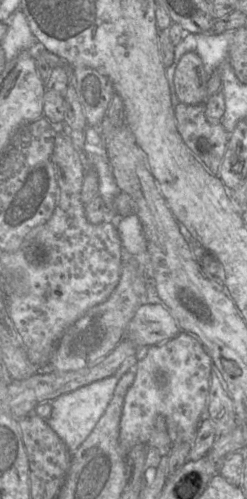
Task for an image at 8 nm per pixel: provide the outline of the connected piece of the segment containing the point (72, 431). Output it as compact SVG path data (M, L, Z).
M131 355L111 376L63 394L52 402L52 413L47 419L47 423L72 453L89 436L111 401L118 381L125 373L135 368L138 359L137 355Z

